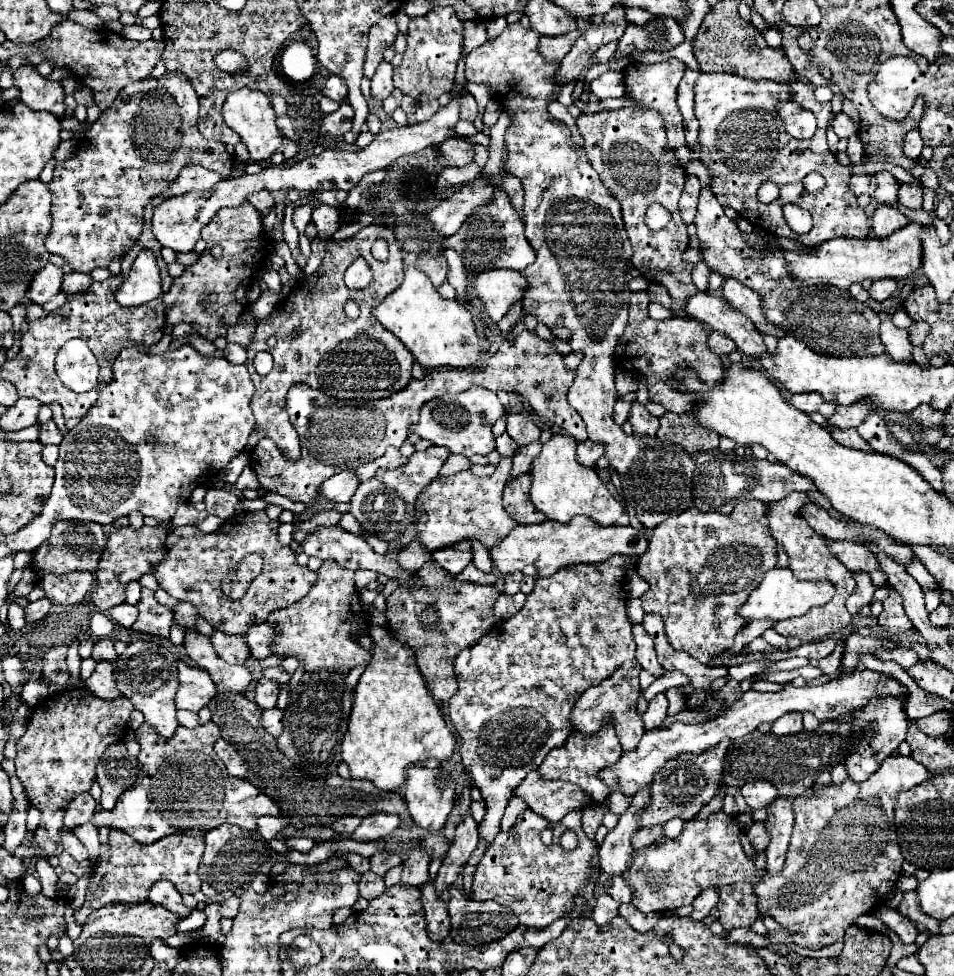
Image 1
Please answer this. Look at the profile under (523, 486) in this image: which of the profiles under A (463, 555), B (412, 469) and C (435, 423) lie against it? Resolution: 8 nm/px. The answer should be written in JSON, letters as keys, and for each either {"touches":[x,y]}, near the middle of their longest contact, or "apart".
{"A":"apart","B":"apart","C":"apart"}

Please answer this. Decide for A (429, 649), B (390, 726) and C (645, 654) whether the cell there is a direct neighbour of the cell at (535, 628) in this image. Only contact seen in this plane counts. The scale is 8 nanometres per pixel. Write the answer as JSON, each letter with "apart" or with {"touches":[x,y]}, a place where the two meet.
{"A":{"touches":[456,658]},"B":{"touches":[452,728]},"C":{"touches":[634,641]}}

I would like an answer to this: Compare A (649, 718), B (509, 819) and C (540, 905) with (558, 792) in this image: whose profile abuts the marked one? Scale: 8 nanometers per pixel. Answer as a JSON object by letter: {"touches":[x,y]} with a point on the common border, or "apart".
{"A":"apart","B":{"touches":[522,799]},"C":{"touches":[548,820]}}

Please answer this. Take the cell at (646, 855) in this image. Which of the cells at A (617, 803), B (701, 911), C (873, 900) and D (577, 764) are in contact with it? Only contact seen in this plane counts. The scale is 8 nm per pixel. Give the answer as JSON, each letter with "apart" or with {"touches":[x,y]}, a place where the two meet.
{"A":"apart","B":{"touches":[707,889]},"C":{"touches":[756,896]},"D":"apart"}

